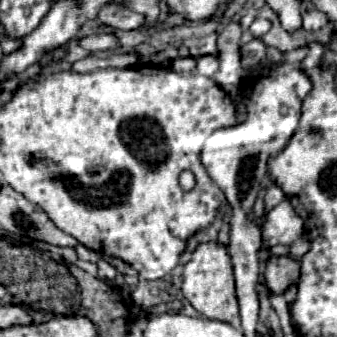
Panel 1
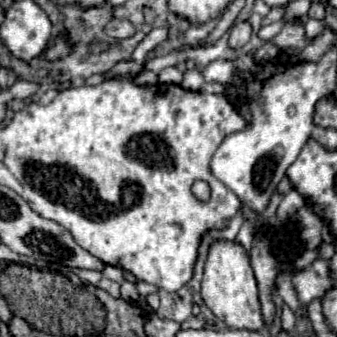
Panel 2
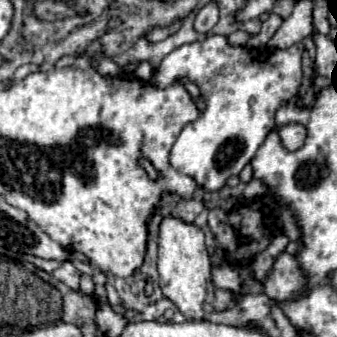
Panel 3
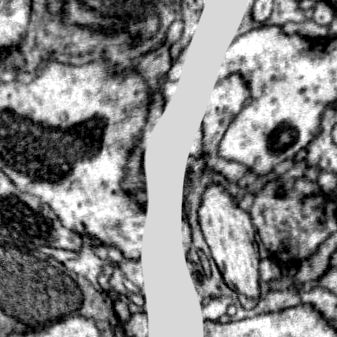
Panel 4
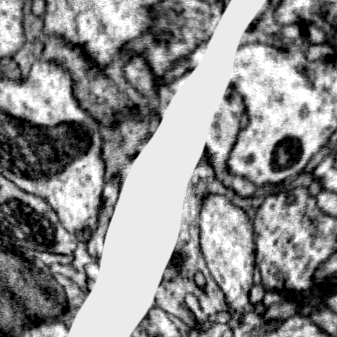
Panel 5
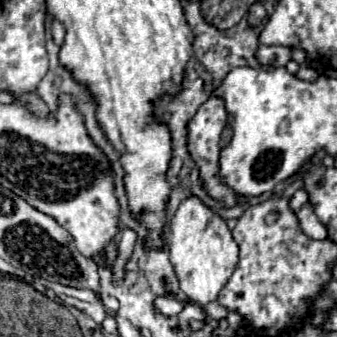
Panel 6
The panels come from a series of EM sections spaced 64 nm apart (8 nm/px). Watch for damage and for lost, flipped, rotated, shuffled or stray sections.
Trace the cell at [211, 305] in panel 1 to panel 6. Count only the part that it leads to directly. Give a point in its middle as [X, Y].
[202, 251]

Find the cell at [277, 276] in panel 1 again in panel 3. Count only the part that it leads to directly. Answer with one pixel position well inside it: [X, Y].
[286, 283]

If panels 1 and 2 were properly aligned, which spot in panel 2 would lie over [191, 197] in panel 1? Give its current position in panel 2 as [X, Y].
[207, 208]

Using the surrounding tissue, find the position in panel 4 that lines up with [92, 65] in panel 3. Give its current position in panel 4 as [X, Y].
[119, 53]

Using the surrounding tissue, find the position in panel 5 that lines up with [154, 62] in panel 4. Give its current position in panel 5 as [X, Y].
[136, 61]

